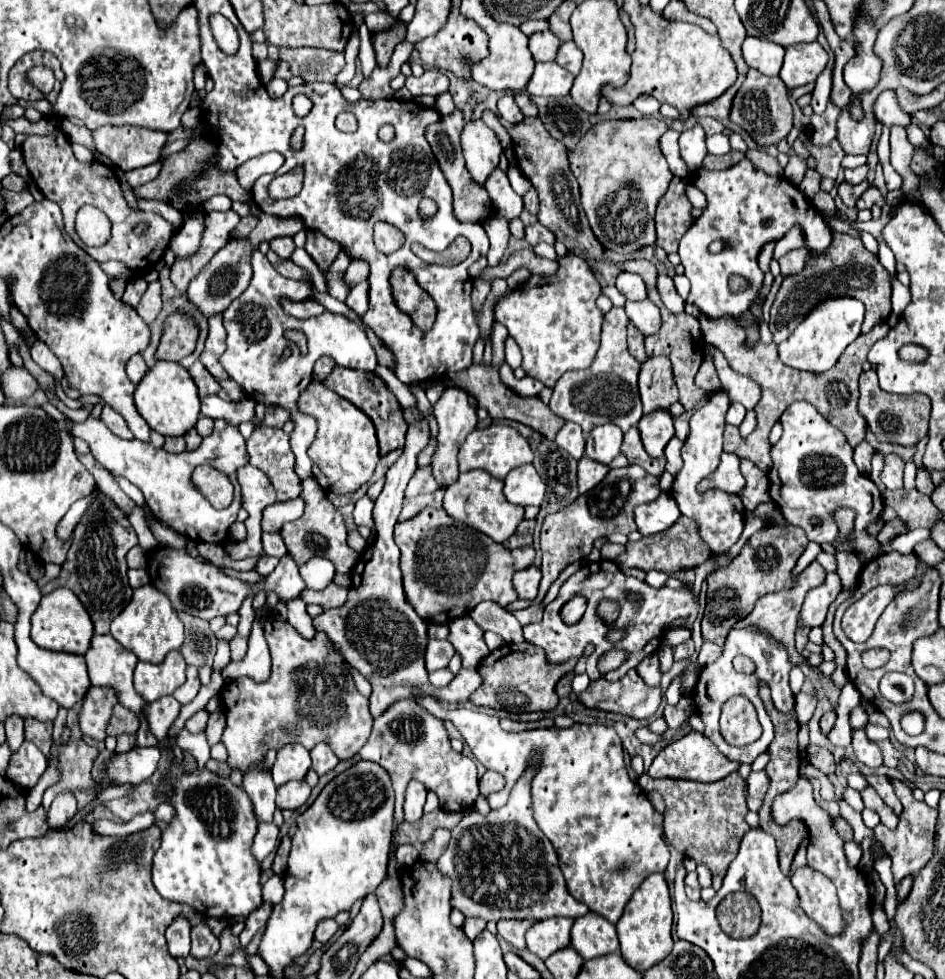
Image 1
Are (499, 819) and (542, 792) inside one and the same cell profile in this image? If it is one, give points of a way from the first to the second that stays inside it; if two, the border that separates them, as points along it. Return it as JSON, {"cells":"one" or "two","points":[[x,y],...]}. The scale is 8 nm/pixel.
{"cells":"two","points":[[540,753],[543,754],[543,761],[532,783],[532,809],[534,810],[534,817],[539,828],[547,836]]}

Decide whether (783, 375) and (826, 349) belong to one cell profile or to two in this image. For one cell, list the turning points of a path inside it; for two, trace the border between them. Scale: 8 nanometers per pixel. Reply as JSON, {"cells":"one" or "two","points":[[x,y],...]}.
{"cells":"two","points":[[778,345],[778,353],[783,364],[795,370],[823,373],[833,368],[847,349],[847,346],[850,346],[862,333]]}

